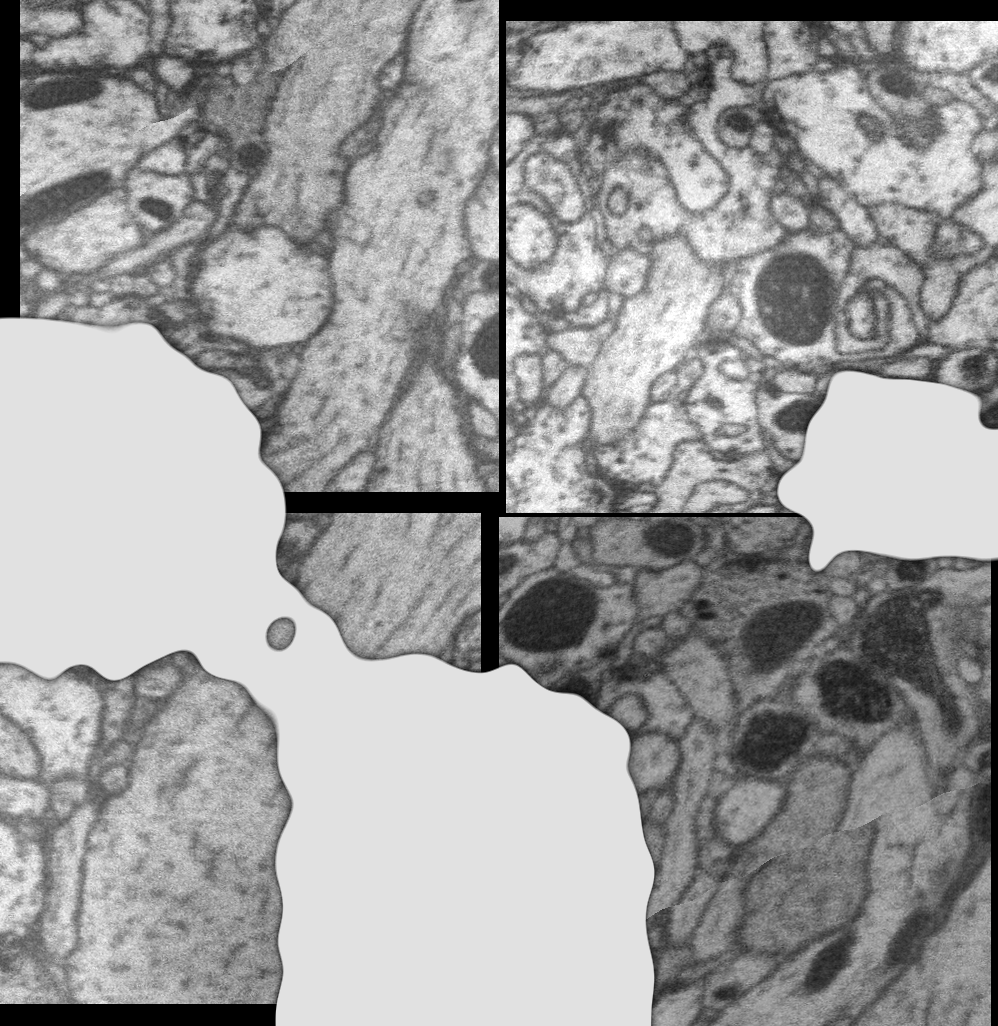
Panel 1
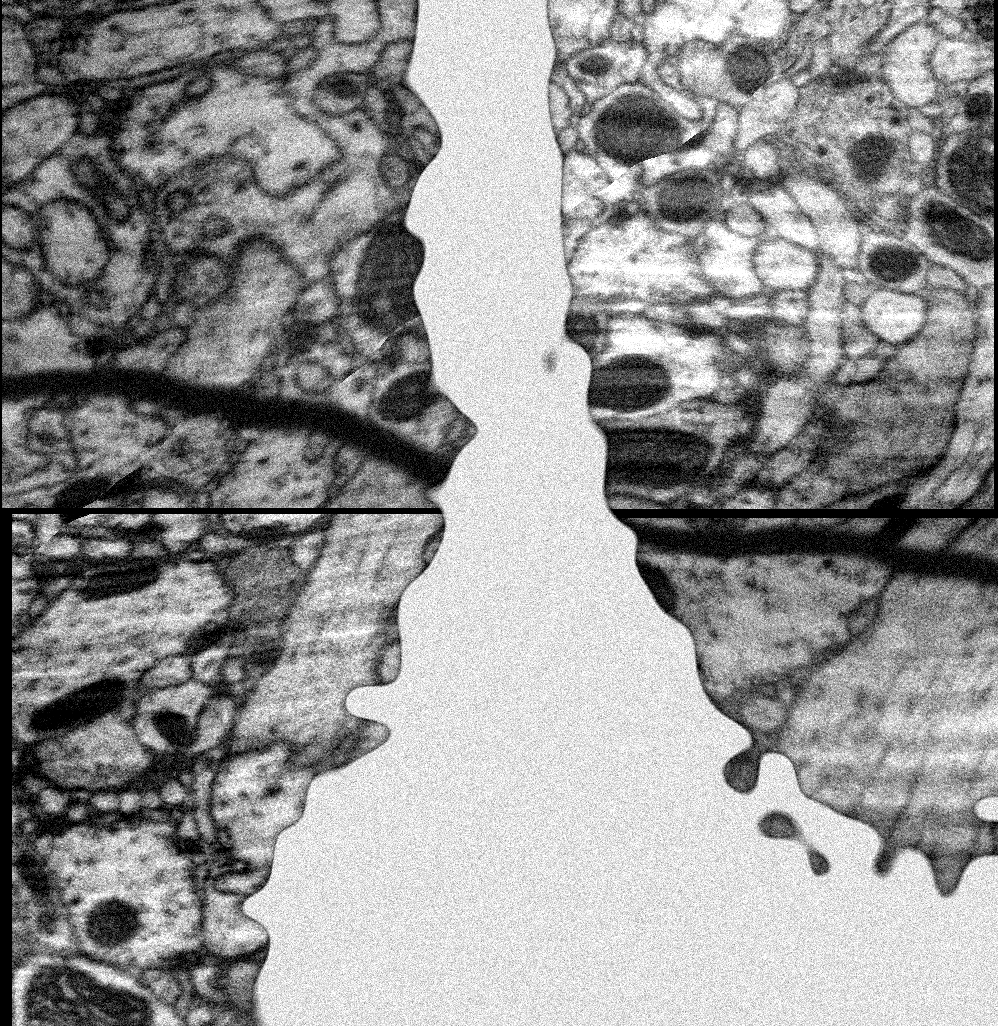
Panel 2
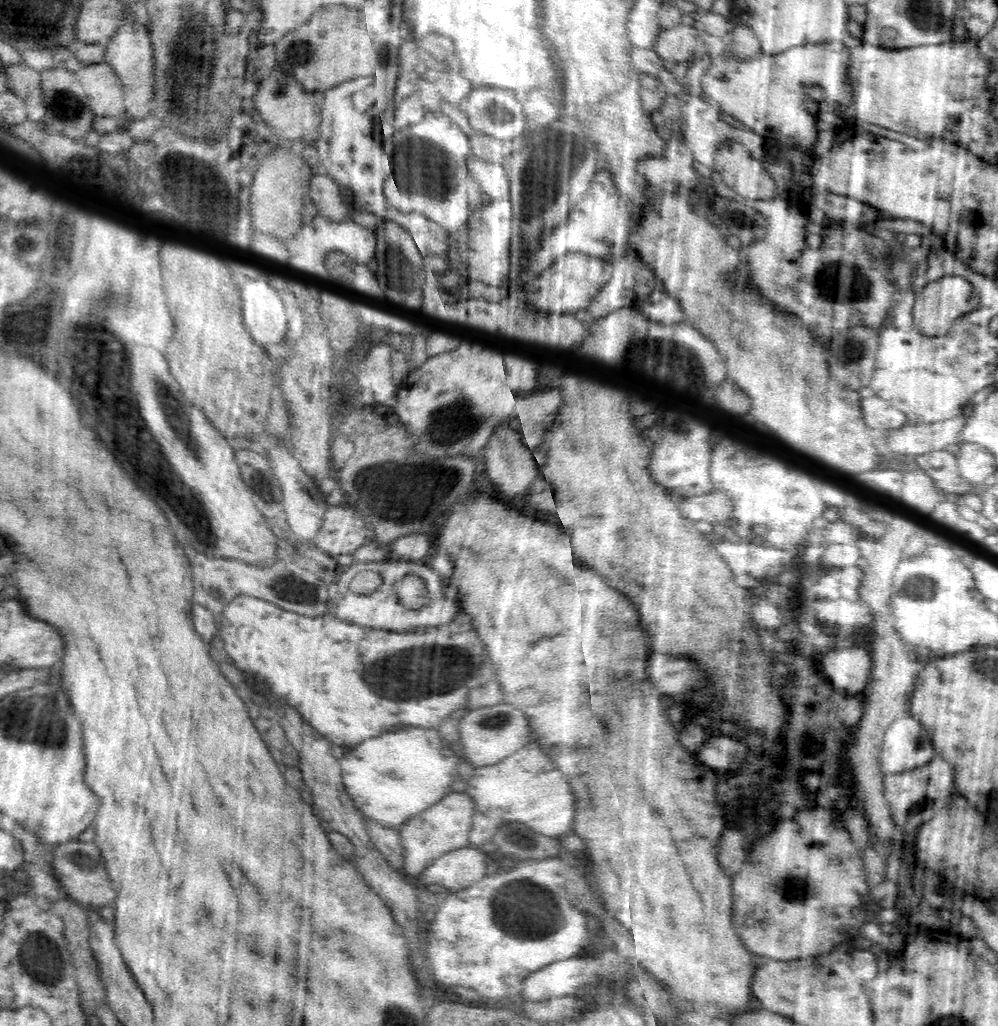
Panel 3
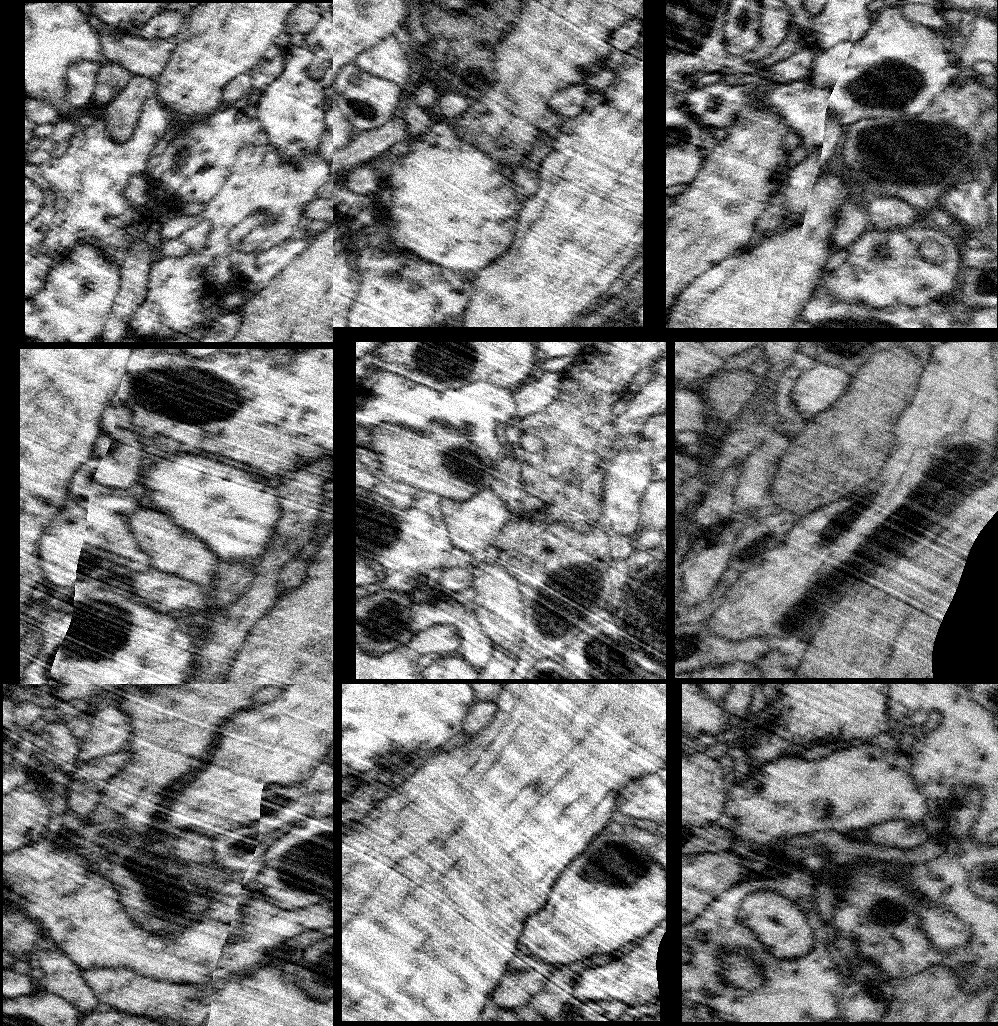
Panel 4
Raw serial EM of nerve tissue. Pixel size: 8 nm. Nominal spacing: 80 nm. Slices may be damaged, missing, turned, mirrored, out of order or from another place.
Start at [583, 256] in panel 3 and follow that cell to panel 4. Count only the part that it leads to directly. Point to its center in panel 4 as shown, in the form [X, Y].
[183, 1006]

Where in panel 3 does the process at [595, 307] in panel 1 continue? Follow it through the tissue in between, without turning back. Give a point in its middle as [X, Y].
[880, 416]

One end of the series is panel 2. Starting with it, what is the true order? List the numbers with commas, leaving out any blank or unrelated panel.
2, 1, 4, 3

